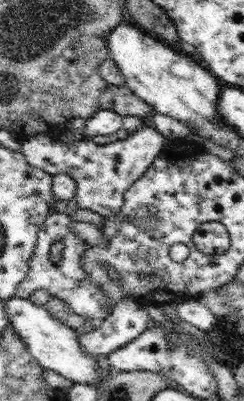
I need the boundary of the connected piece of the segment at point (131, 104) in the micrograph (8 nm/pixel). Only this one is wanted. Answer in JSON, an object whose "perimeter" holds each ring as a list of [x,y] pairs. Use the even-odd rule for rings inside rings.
{"perimeter":[[[106,87],[103,94],[99,96],[99,105],[103,110],[112,110],[122,118],[127,117],[145,117],[153,113],[151,105],[138,98],[128,87]]]}

